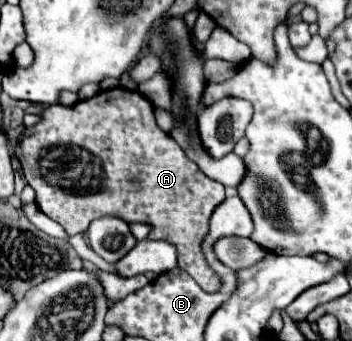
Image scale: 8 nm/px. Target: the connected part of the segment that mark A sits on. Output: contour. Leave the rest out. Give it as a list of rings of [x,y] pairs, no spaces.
[[[118,86],[112,90],[100,90],[96,96],[76,102],[72,108],[48,106],[36,126],[24,128],[20,148],[24,178],[36,192],[38,208],[48,218],[62,224],[68,236],[86,232],[88,224],[100,216],[116,216],[126,222],[150,224],[152,230],[148,238],[176,244],[178,266],[186,270],[206,292],[220,290],[220,276],[208,266],[208,262],[204,262],[202,242],[208,234],[212,212],[224,200],[224,186],[204,176],[200,168],[186,158],[184,150],[172,140],[172,136],[158,128],[154,106],[140,92],[130,92],[128,88]]]

